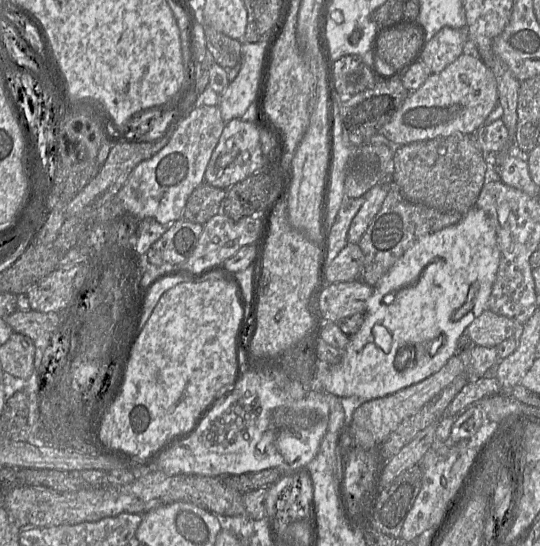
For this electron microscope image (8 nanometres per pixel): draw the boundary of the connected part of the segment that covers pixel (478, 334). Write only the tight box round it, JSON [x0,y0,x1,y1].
[466,309,519,348]

